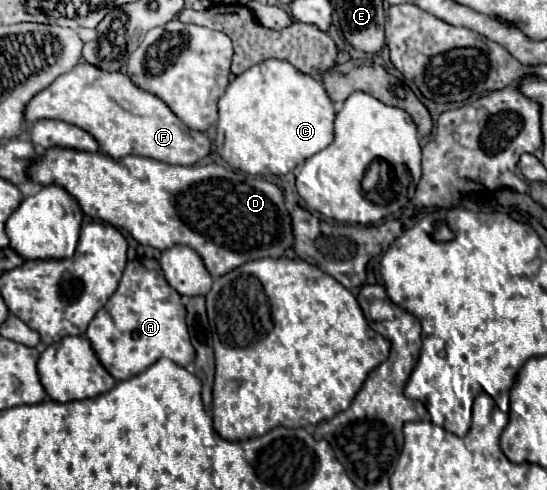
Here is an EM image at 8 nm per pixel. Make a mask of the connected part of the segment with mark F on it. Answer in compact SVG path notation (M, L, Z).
M88 63L60 75L28 103L26 121L34 123L38 119L58 119L88 131L112 159L140 155L170 165L194 165L210 153L206 133L188 129L160 99L150 101L150 93L132 85L128 75L108 73Z

